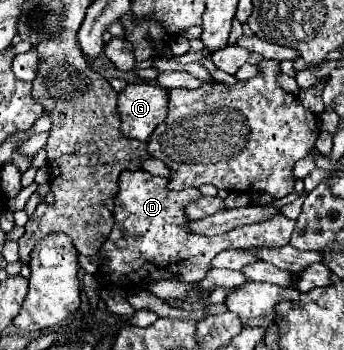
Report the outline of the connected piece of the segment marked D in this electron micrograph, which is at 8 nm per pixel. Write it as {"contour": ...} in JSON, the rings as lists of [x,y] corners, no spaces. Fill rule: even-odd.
{"contour":[[[142,169],[122,171],[112,211],[114,227],[100,249],[100,255],[104,257],[100,273],[110,273],[110,281],[118,281],[120,275],[126,275],[132,283],[138,285],[160,279],[196,283],[206,277],[206,273],[212,269],[210,261],[220,251],[236,247],[262,247],[256,243],[264,243],[264,247],[280,247],[288,243],[296,227],[296,221],[286,219],[284,215],[276,215],[274,219],[236,227],[228,233],[214,237],[194,235],[186,229],[188,219],[184,215],[184,207],[196,201],[200,197],[200,191],[192,187],[184,191],[168,191],[166,185],[166,177],[156,177]]]}

